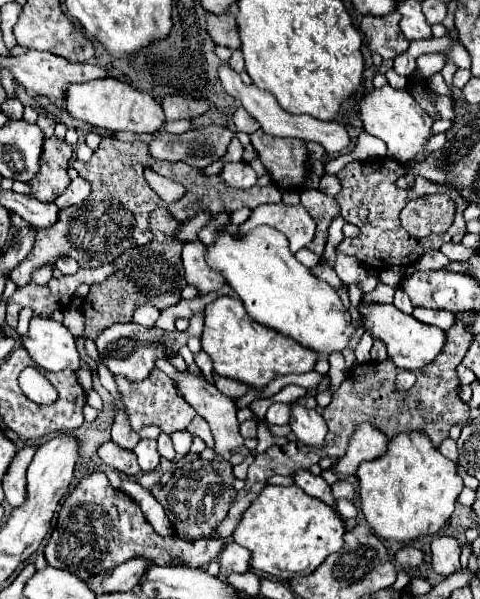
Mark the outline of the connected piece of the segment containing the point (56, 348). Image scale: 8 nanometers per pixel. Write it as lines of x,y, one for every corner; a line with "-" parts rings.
33,316
29,322
29,332
21,338
21,346
43,370
59,372
65,368
77,370
81,366
75,338
63,328
63,324
51,318

